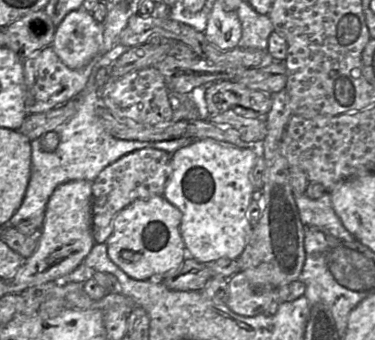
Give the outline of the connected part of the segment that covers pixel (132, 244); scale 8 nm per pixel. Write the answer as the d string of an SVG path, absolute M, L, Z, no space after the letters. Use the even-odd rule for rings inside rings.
M153 196L133 201L114 217L111 234L105 243L109 259L135 280L149 280L153 275L173 273L184 262L183 251L186 247L180 234L181 219L182 214L179 209L163 196Z

